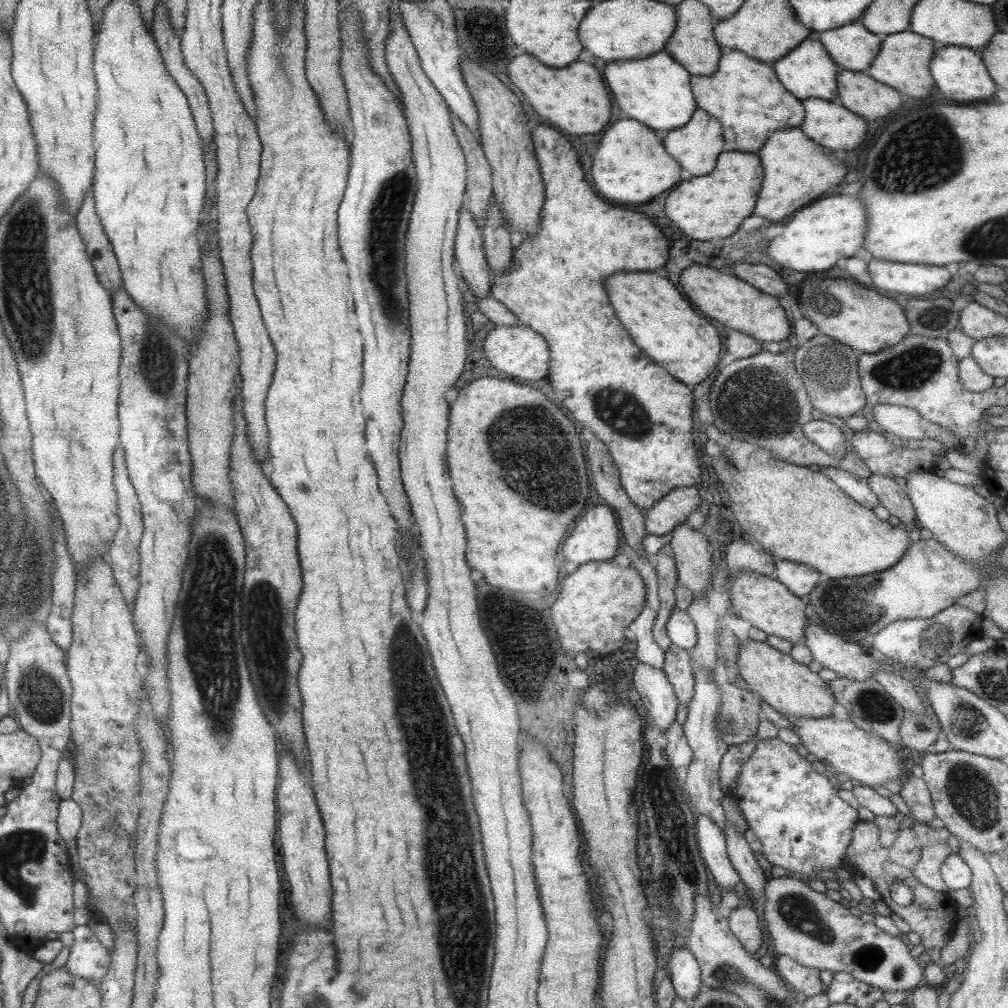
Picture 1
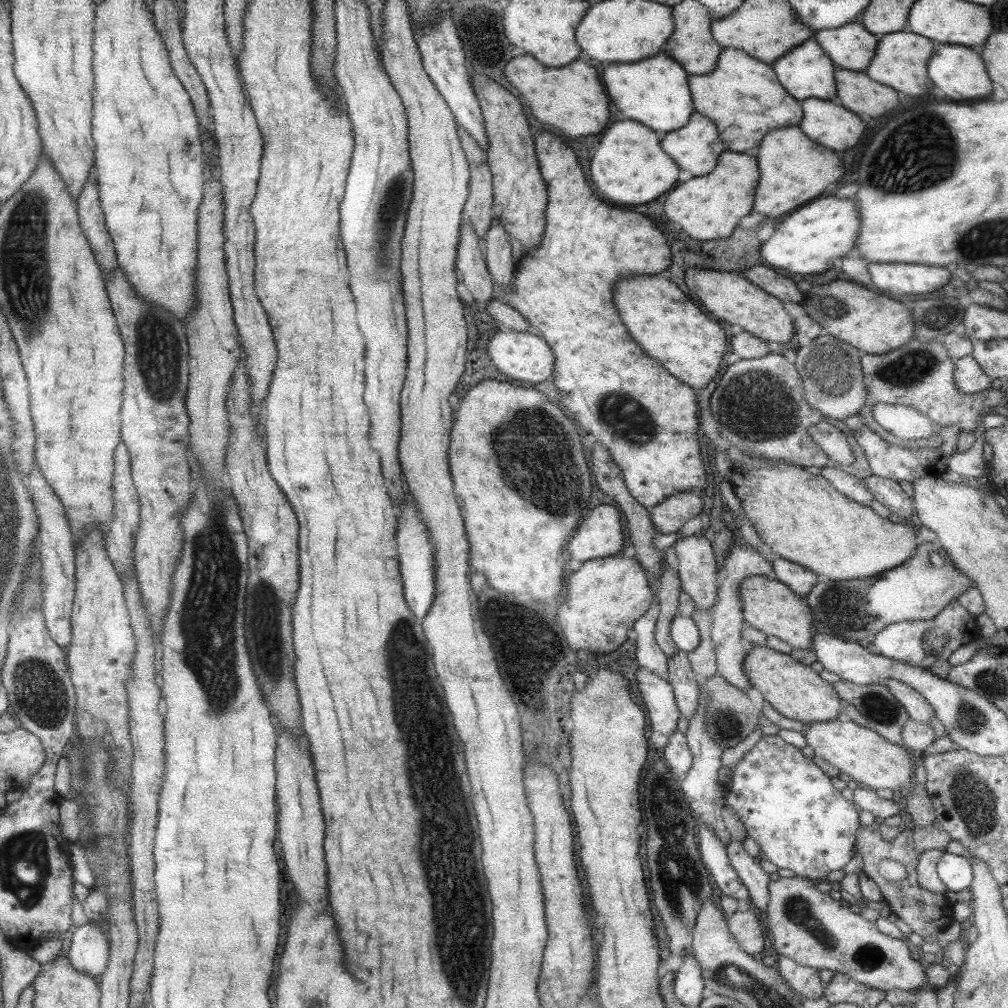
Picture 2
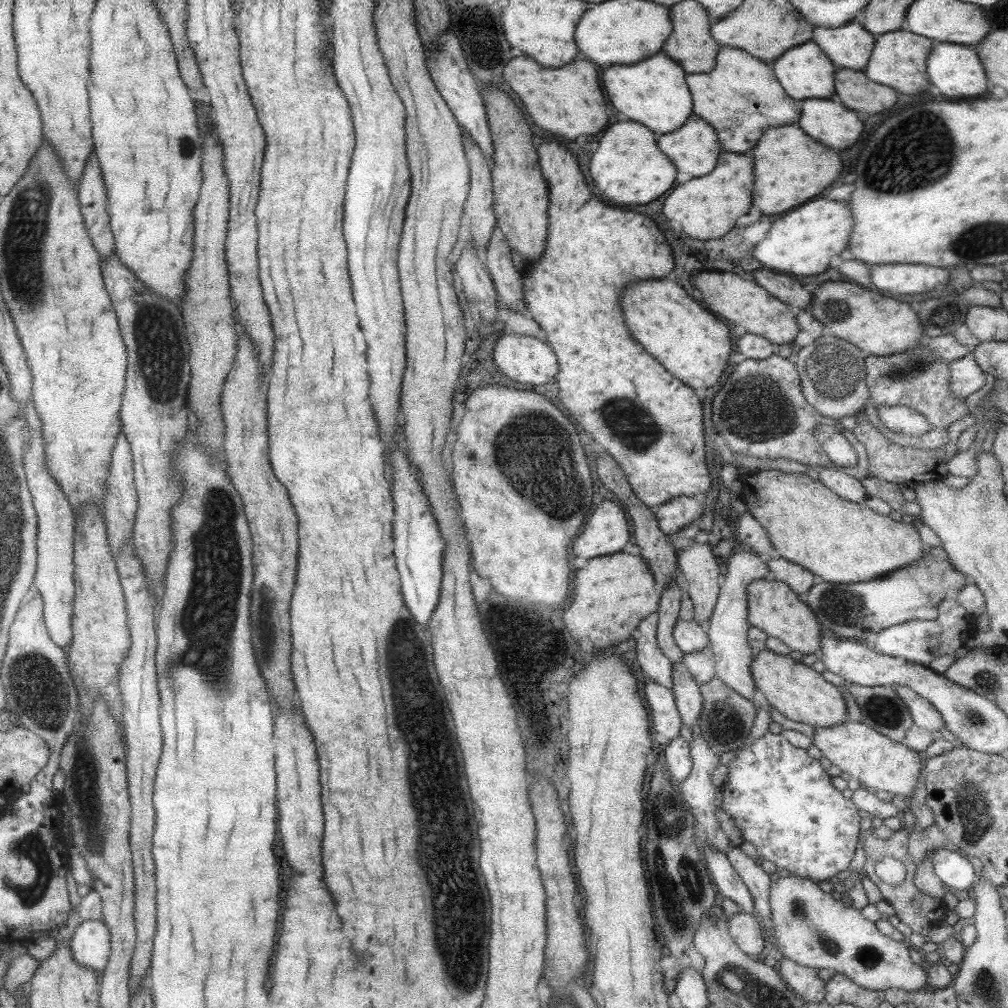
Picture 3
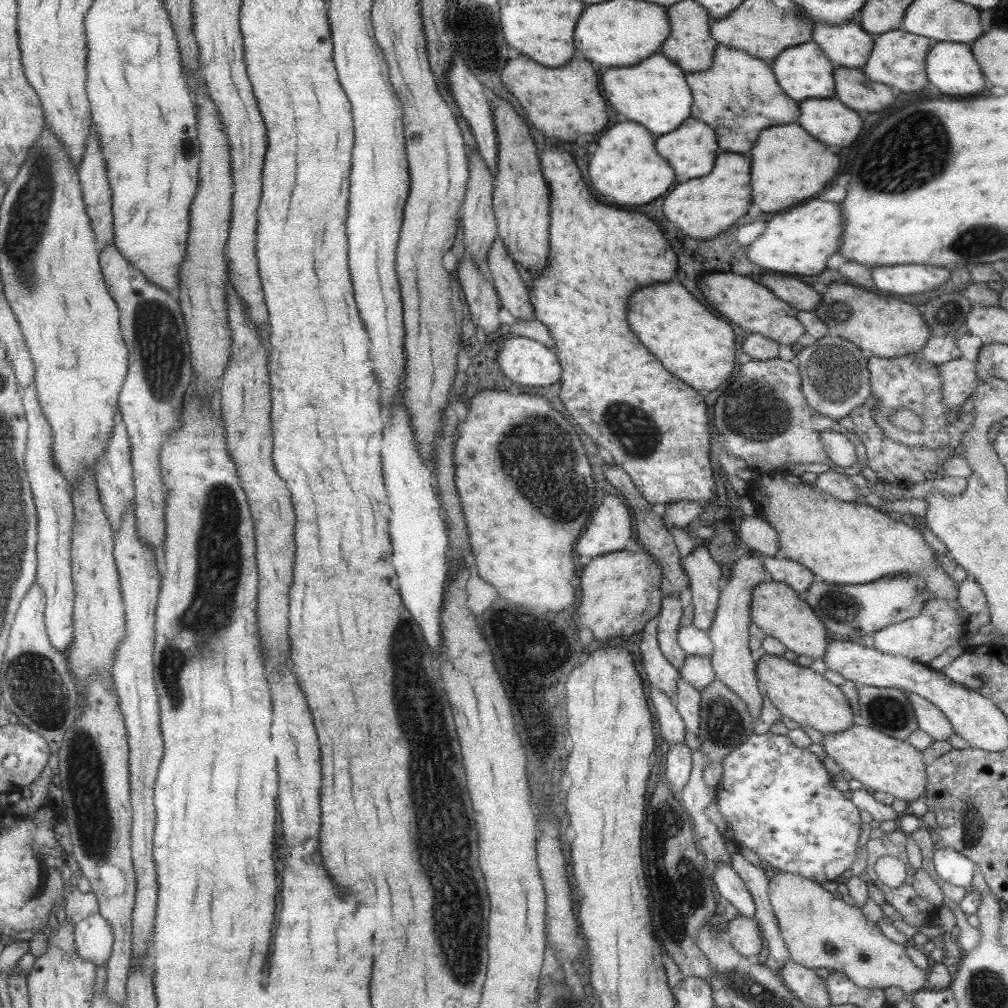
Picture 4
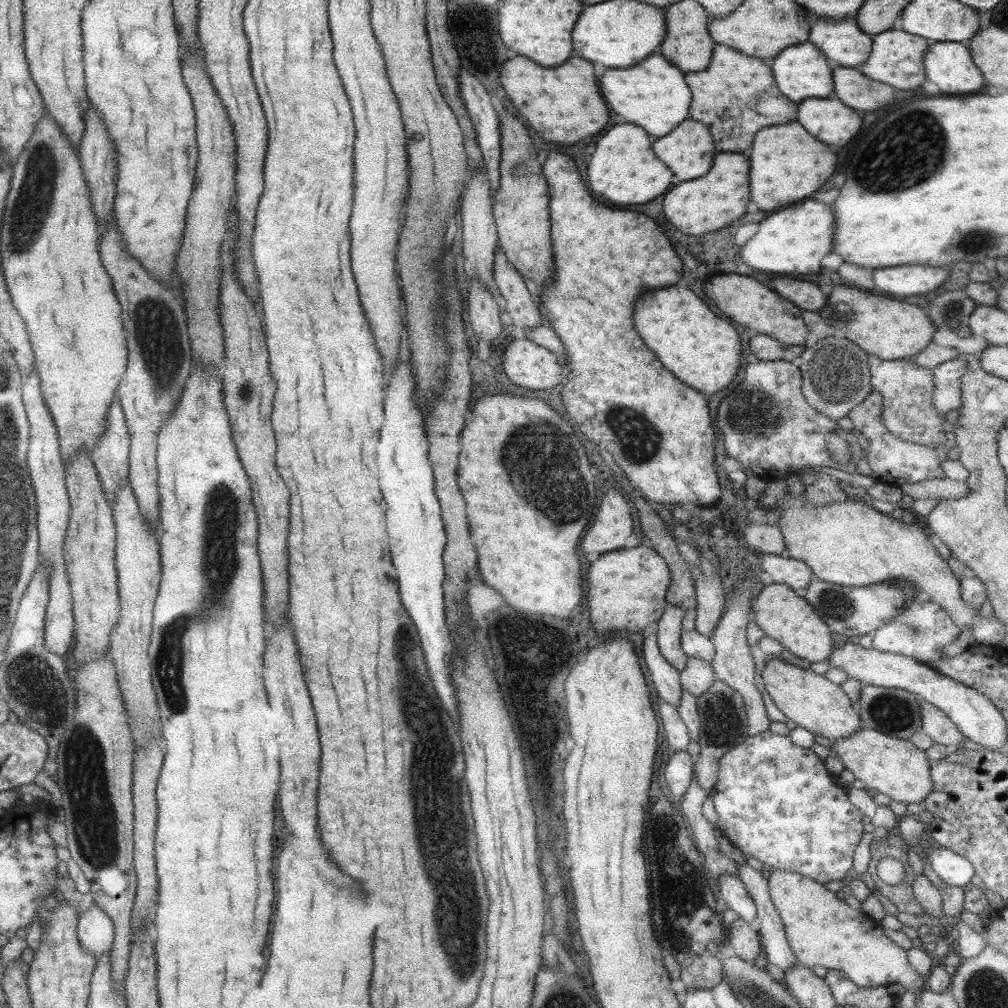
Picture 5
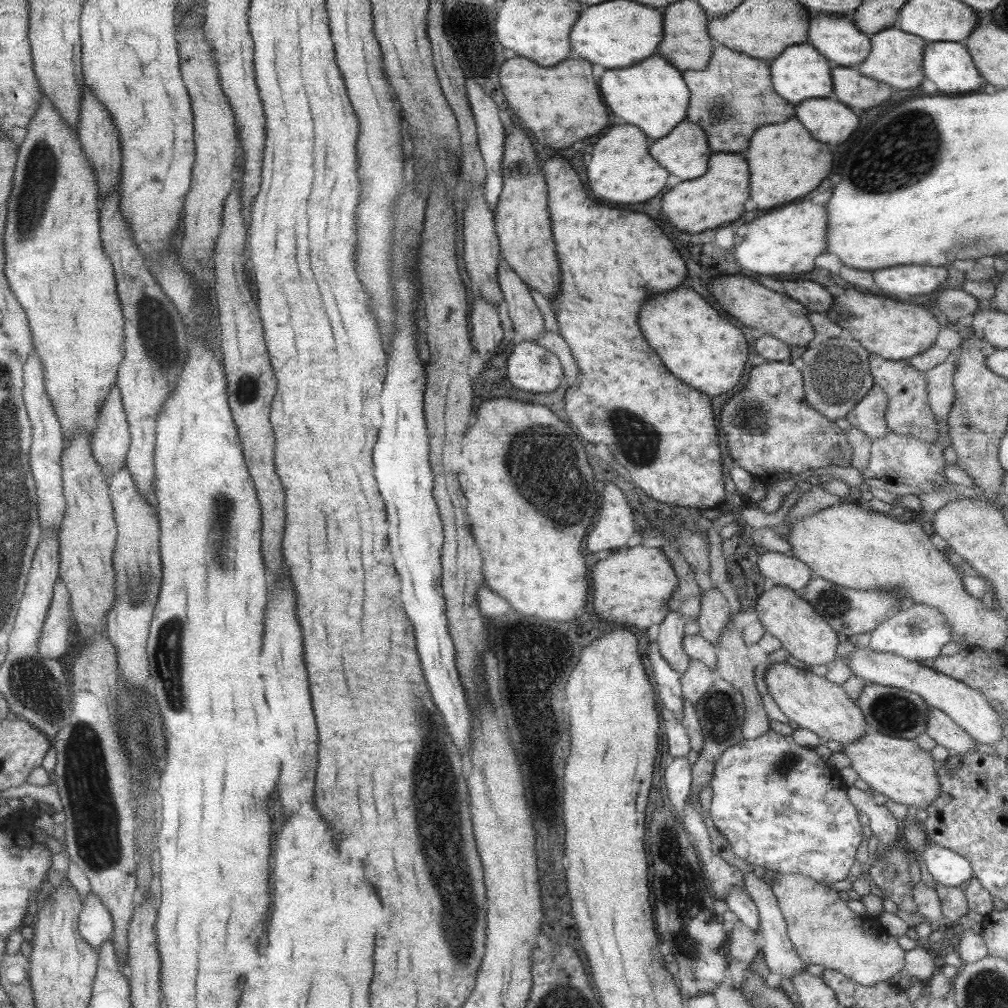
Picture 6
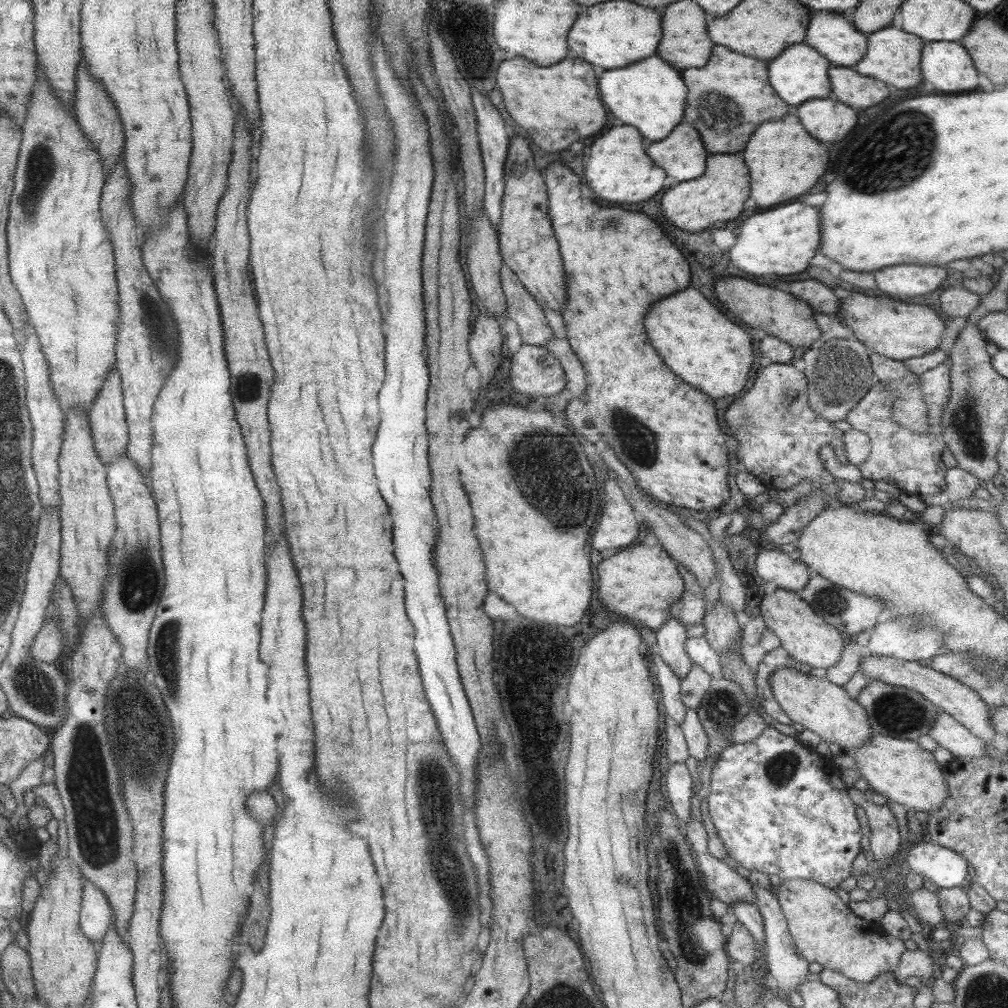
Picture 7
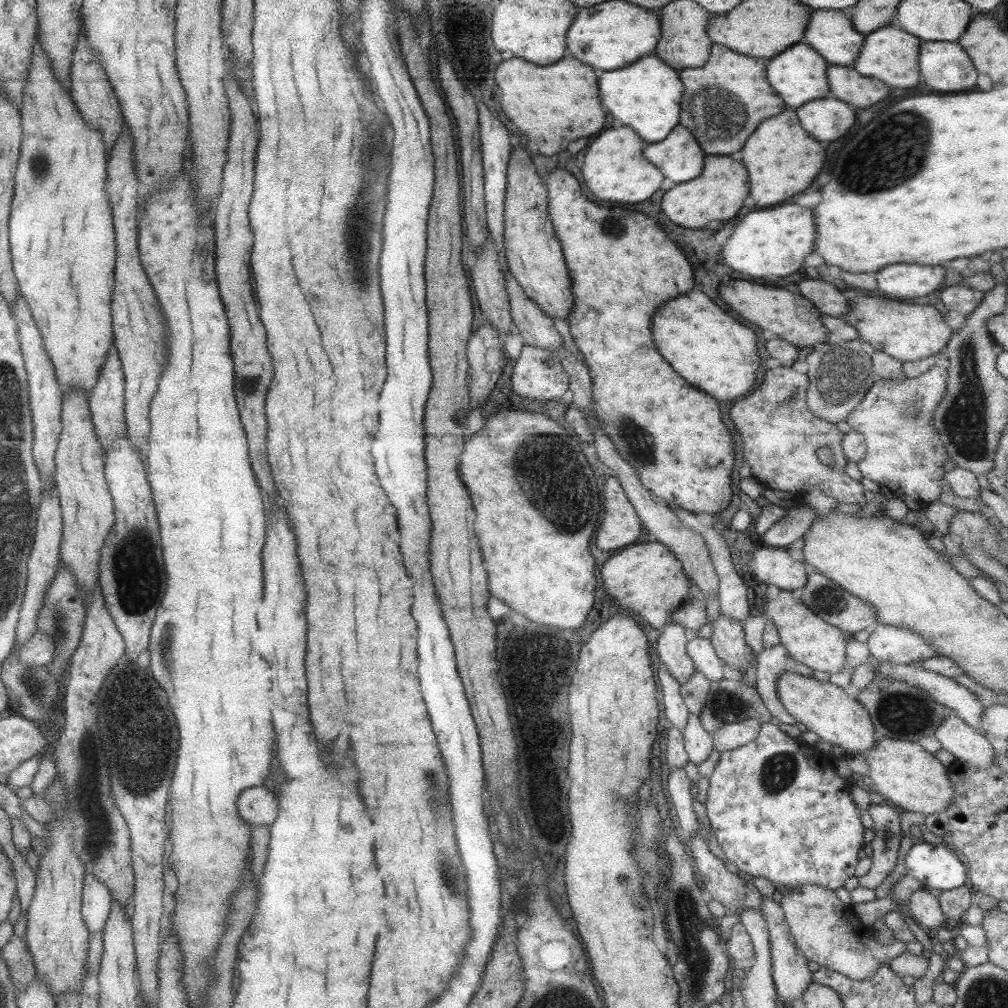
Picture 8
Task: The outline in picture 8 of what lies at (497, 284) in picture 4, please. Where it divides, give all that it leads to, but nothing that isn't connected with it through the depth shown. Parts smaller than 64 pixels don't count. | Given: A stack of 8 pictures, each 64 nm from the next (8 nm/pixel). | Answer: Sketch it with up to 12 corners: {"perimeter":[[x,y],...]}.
{"perimeter":[[503,275],[511,321],[522,344],[563,345],[552,318]]}

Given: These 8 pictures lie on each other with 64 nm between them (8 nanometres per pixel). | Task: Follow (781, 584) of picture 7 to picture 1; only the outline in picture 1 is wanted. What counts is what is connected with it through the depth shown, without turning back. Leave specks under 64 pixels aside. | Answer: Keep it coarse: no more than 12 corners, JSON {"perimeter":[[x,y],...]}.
{"perimeter":[[776,558],[777,581],[806,599],[820,572],[809,565]]}

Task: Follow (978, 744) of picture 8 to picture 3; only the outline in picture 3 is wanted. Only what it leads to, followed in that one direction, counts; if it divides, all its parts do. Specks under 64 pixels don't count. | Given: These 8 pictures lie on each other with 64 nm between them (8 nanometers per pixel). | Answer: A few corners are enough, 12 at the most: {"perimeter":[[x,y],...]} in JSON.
{"perimeter":[[891,685],[912,722],[937,737],[944,726],[929,701],[906,686]]}

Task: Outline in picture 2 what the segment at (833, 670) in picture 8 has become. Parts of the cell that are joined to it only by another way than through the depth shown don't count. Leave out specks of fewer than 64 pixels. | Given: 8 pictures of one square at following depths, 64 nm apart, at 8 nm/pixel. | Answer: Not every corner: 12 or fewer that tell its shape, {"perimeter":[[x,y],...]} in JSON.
{"perimeter":[[778,580],[739,584],[744,622],[810,649],[810,606]]}

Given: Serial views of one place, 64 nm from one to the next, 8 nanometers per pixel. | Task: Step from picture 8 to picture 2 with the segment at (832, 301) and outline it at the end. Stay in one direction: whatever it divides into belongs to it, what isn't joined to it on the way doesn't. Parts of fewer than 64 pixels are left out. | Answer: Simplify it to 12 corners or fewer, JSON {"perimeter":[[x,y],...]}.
{"perimeter":[[765,266],[741,275],[780,301],[801,304],[805,292],[789,277]]}

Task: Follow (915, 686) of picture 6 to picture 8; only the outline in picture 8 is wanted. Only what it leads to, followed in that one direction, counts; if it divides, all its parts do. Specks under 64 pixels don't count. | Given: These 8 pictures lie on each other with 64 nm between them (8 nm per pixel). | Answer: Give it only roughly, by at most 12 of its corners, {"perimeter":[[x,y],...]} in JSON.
{"perimeter":[[876,664],[877,675],[924,690],[985,734],[968,688],[918,664]]}

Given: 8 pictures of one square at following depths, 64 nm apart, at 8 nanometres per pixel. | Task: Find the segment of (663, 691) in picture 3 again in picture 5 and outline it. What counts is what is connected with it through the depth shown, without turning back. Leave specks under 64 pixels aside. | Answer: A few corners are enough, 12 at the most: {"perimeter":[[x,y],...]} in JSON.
{"perimeter":[[657,697],[657,716],[672,751],[686,750],[688,730],[676,708]]}

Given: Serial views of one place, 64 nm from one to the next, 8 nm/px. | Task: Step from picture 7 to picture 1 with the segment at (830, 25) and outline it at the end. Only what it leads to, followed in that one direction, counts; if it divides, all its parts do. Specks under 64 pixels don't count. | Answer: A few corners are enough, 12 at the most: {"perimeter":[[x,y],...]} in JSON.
{"perimeter":[[859,21],[819,34],[831,60],[867,70],[882,37]]}

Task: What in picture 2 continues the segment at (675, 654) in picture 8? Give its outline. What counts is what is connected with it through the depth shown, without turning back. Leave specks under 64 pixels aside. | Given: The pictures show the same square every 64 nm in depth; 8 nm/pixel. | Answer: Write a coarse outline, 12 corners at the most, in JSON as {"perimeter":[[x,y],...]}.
{"perimeter":[[663,565],[654,639],[667,658],[678,649],[669,625],[678,612],[681,586],[676,571]]}

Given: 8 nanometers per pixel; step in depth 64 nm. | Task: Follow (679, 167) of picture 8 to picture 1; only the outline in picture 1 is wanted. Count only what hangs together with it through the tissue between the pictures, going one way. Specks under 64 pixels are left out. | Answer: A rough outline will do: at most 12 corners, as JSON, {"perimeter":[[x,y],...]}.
{"perimeter":[[699,108],[663,146],[691,176],[709,174],[723,148],[720,122]]}

